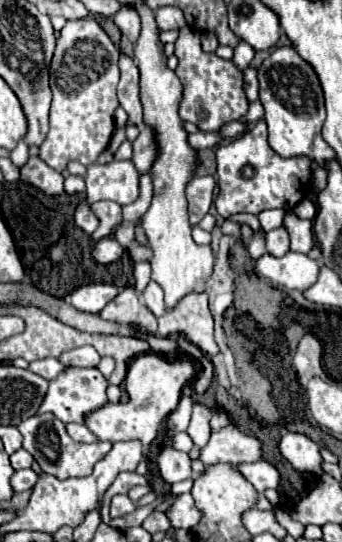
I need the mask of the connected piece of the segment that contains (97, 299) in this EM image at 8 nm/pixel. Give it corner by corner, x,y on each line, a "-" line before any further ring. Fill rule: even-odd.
95,283
95,285
85,285
81,289
75,289
69,297
71,297
71,305
79,311
85,313
93,313
99,315
99,311
117,295
117,287
115,285
107,285
107,283

